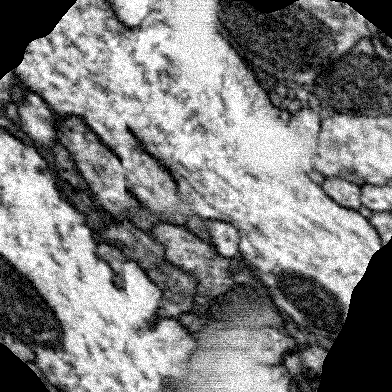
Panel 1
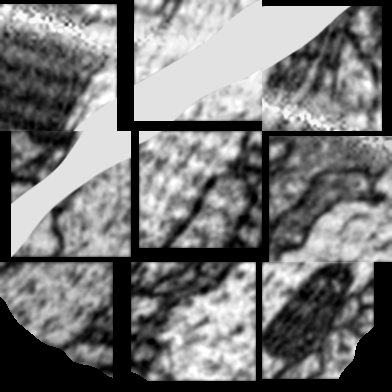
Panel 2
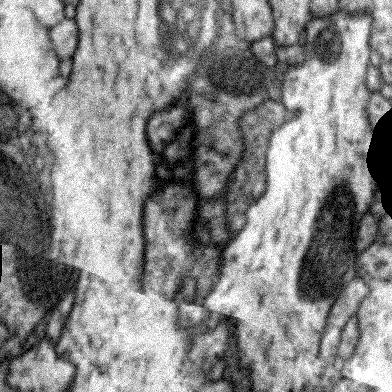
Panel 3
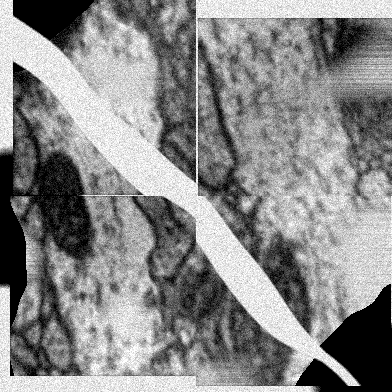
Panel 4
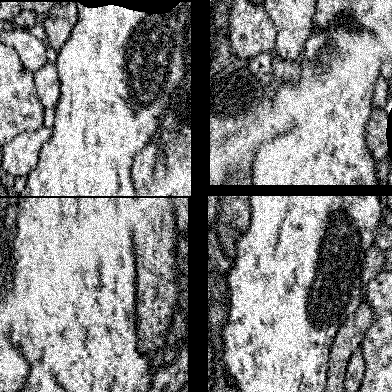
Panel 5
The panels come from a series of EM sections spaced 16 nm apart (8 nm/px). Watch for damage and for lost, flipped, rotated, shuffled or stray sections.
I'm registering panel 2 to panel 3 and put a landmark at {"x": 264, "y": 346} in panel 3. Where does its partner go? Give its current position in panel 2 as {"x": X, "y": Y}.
{"x": 192, "y": 336}

